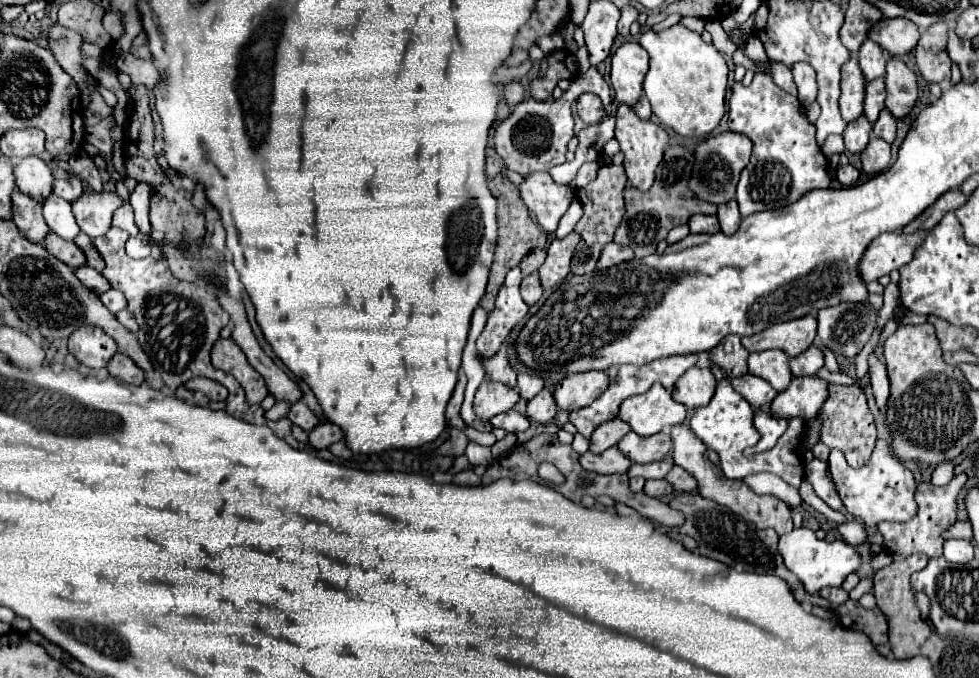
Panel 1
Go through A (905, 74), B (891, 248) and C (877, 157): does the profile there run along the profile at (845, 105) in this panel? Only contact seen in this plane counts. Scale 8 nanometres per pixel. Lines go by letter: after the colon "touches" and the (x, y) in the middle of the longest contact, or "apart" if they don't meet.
A: apart
B: apart
C: apart

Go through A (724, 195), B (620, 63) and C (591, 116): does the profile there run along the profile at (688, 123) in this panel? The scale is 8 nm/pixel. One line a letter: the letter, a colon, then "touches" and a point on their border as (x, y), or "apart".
A: touches (707, 136)
B: touches (648, 63)
C: apart

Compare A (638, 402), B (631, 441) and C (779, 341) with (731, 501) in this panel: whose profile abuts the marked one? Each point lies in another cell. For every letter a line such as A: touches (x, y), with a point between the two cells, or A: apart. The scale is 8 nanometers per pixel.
A: touches (674, 425)
B: touches (671, 440)
C: apart

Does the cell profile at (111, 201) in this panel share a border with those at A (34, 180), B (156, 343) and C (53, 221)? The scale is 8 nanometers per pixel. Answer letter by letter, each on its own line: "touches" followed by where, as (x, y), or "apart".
A: apart
B: touches (103, 234)
C: touches (75, 218)

